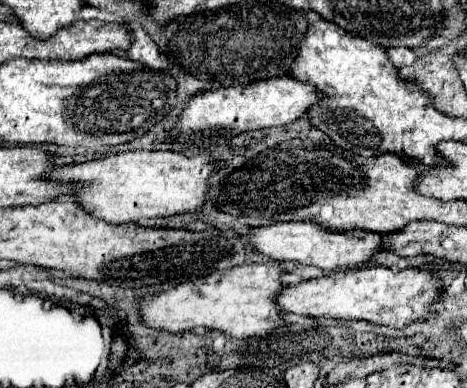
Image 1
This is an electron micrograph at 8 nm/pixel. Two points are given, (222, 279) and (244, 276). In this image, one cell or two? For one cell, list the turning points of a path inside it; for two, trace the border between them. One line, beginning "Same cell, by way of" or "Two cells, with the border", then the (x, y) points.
Same cell, by way of (235, 279)

